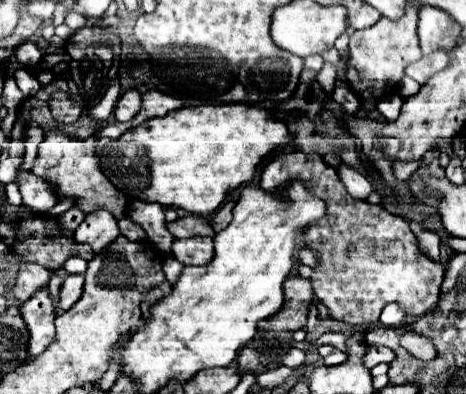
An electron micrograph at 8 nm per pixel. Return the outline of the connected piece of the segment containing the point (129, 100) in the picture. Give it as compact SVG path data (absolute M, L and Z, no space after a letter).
M127 90L115 106L115 120L117 122L129 122L133 120L141 110L141 92L139 90Z

